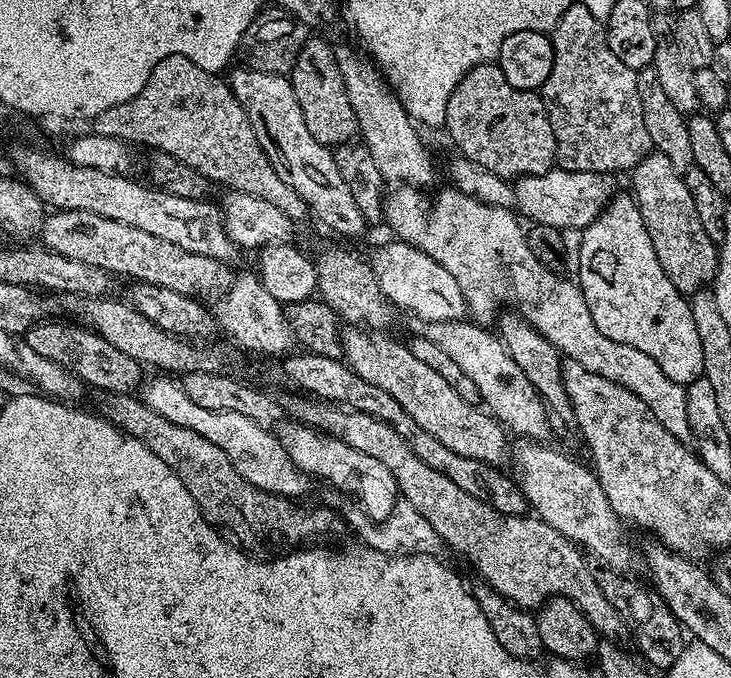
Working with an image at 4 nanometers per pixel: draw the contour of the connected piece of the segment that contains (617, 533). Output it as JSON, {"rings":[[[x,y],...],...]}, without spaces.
{"rings":[[[519,437],[510,450],[511,463],[514,462],[518,472],[516,480],[528,500],[529,509],[558,530],[558,534],[583,549],[593,561],[598,560],[596,562],[603,567],[619,574],[631,573],[632,548],[624,533],[625,525],[610,506],[610,498],[606,498],[595,471],[587,463],[584,465],[548,446]]]}

